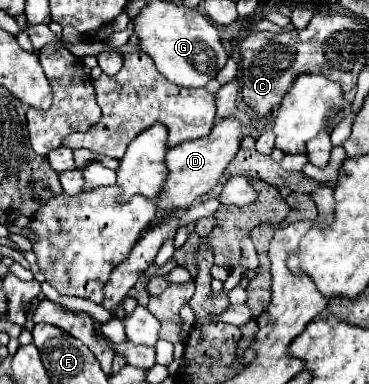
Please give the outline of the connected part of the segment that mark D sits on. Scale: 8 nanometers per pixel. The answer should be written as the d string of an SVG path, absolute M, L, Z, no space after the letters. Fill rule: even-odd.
M222 119L214 125L212 133L206 137L200 137L196 141L184 141L166 153L166 169L168 169L168 179L164 183L164 193L156 197L156 221L152 221L150 227L158 225L160 221L176 217L180 209L188 209L194 199L206 195L208 191L214 189L218 179L224 175L228 163L236 157L240 149L240 123L238 119Z

